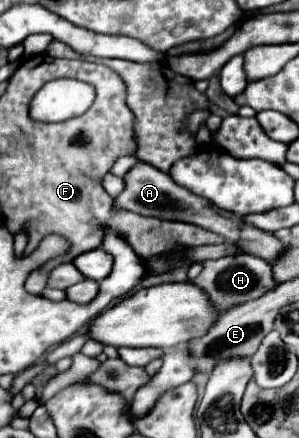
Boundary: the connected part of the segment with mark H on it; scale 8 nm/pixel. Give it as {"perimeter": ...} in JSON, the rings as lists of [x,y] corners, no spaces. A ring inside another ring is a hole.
{"perimeter":[[[234,255],[234,259],[214,259],[204,261],[202,265],[204,265],[202,273],[196,279],[192,279],[192,283],[196,287],[204,287],[212,307],[222,313],[232,309],[234,305],[254,301],[278,285],[274,281],[274,273],[270,273],[270,263],[254,255]]]}

